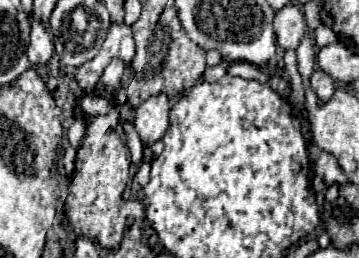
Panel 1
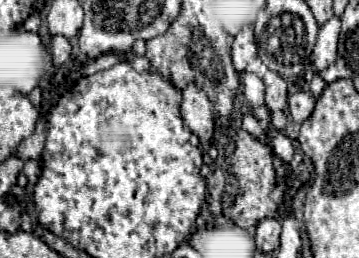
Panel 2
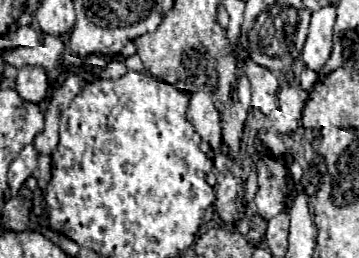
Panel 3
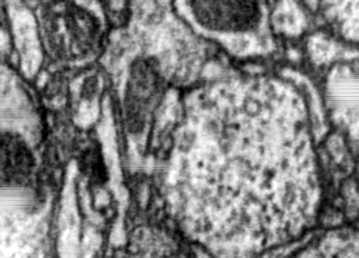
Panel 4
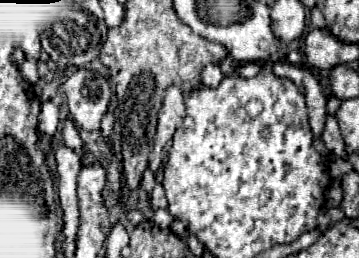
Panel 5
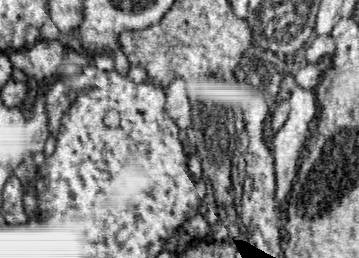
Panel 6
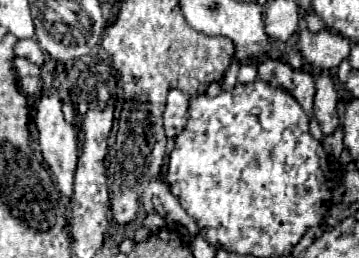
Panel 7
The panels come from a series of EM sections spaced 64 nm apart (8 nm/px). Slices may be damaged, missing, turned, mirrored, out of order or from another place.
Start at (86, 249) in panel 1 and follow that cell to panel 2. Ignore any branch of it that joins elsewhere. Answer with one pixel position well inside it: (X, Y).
(268, 231)

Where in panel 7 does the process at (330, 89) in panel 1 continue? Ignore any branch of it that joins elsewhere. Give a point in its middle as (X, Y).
(358, 85)

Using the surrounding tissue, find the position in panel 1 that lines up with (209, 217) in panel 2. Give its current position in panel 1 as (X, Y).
(144, 228)

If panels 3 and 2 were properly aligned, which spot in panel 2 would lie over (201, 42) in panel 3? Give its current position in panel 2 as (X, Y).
(211, 46)

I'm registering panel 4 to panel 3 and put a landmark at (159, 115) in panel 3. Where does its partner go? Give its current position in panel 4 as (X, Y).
(209, 111)

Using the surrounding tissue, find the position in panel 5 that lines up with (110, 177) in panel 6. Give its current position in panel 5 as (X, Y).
(255, 167)

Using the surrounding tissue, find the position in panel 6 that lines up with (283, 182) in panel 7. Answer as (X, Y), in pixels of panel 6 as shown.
(82, 192)

